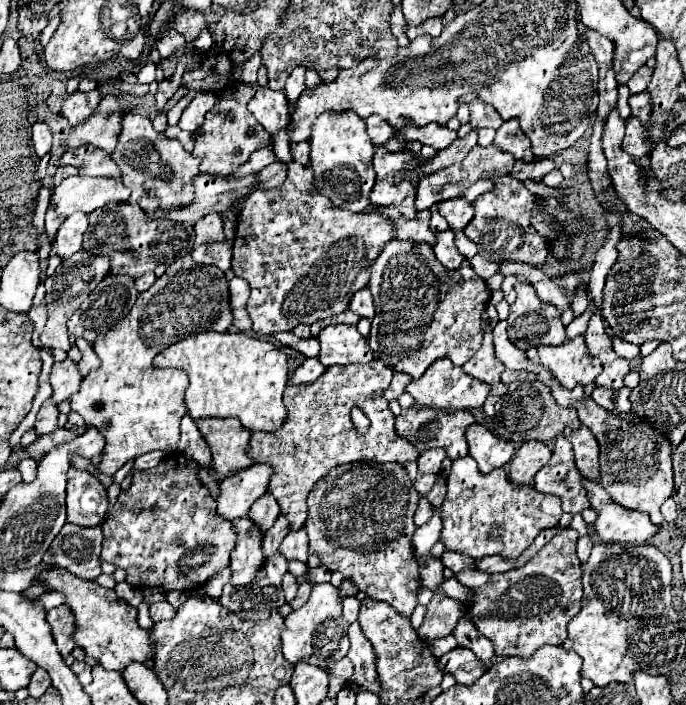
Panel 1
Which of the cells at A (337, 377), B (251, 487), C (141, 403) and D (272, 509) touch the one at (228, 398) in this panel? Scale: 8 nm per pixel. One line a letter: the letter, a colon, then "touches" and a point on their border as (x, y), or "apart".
A: touches (283, 420)
B: apart
C: touches (179, 368)
D: apart

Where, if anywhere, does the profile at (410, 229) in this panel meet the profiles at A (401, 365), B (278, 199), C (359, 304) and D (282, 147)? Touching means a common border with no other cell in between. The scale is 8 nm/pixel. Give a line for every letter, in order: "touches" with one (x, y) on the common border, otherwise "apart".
A: touches (416, 241)
B: touches (388, 216)
C: apart
D: apart

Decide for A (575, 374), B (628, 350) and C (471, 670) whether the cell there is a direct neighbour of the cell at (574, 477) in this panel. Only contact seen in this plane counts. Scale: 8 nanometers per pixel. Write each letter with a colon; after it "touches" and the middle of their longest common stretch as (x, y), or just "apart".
A: apart
B: apart
C: apart

